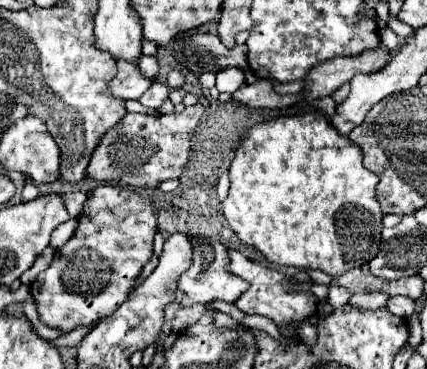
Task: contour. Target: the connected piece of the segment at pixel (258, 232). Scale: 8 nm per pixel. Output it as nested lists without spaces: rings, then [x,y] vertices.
[[[298,113],[298,115],[280,115],[280,117],[272,117],[268,121],[256,123],[254,127],[250,127],[246,139],[240,143],[240,147],[236,149],[236,155],[232,159],[230,165],[230,193],[222,203],[222,211],[226,221],[230,223],[232,231],[248,245],[256,247],[258,251],[264,253],[264,257],[272,263],[278,265],[292,265],[292,267],[302,267],[302,269],[320,269],[324,273],[330,275],[342,275],[346,271],[350,271],[352,267],[358,267],[362,263],[368,263],[370,259],[376,257],[378,245],[380,245],[380,233],[382,233],[382,211],[380,205],[374,197],[374,189],[378,185],[378,177],[368,171],[362,165],[362,151],[360,147],[356,147],[348,135],[340,135],[326,119],[326,115],[322,113]]]

